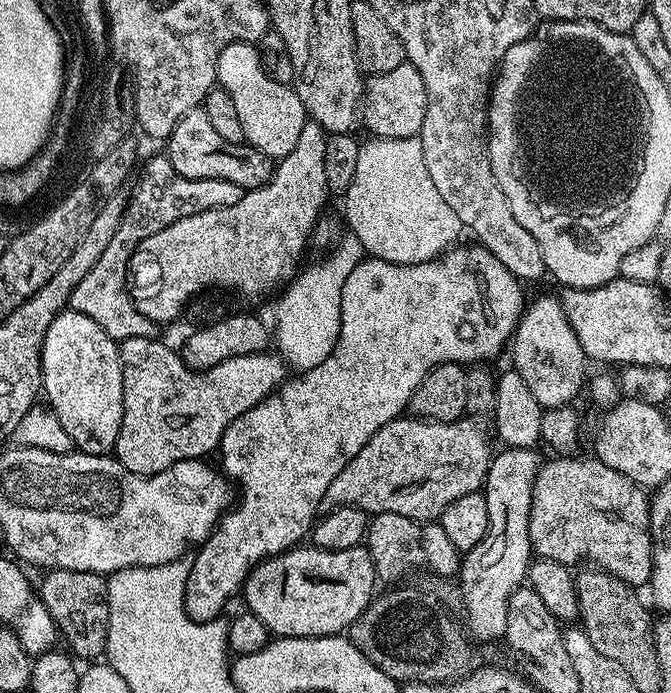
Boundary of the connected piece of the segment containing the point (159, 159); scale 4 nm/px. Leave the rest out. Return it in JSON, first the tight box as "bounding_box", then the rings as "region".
{"bounding_box":[68,154,245,342],"region":[[[164,154],[150,157],[142,168],[143,164],[139,169],[140,181],[132,192],[132,200],[130,196],[127,201],[118,234],[114,234],[102,258],[94,262],[94,270],[74,286],[68,299],[71,311],[94,318],[94,322],[117,342],[126,338],[155,337],[158,332],[157,324],[139,312],[132,301],[128,275],[136,247],[150,238],[150,234],[158,234],[158,230],[166,230],[166,226],[174,226],[174,222],[190,218],[190,214],[202,214],[202,210],[210,210],[218,204],[233,204],[245,194],[245,189],[234,186],[234,182],[222,182],[222,178],[186,178],[174,170]]]}

